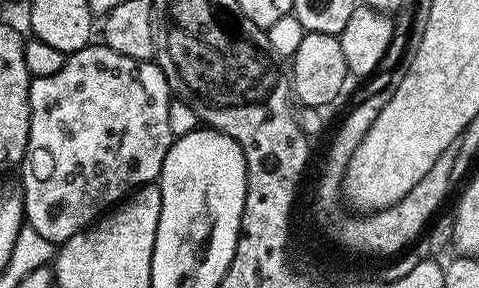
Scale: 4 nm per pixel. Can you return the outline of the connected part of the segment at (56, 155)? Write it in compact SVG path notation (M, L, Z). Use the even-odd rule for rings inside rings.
M88 46L79 52L70 53L65 66L61 66L61 70L57 70L57 74L34 77L29 90L29 106L31 107L29 142L27 143L27 155L21 164L21 169L23 168L23 188L21 187L23 215L30 228L37 230L37 234L41 234L41 238L45 238L56 246L73 238L73 234L90 228L104 213L126 200L135 189L141 188L145 184L156 183L161 174L161 166L165 162L165 154L171 148L173 137L169 130L169 106L173 93L167 84L165 74L159 69L159 65L151 60L125 58L125 54L117 54L117 50L109 47L104 47L102 51L98 52L95 46Z

